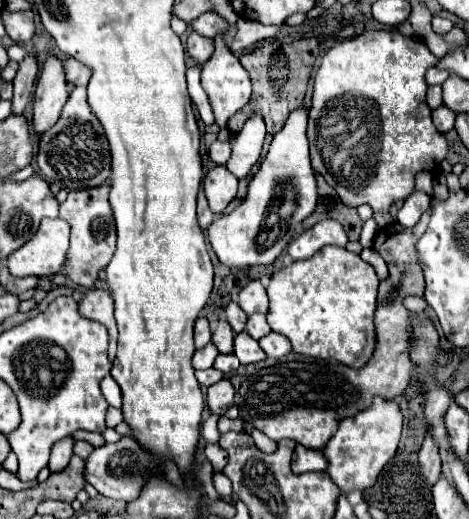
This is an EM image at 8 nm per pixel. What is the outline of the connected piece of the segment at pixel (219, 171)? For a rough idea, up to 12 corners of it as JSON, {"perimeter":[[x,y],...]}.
{"perimeter":[[223,165],[203,181],[213,213],[237,195],[239,179]]}

